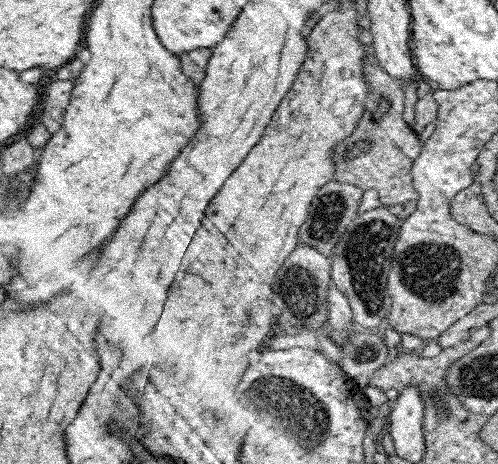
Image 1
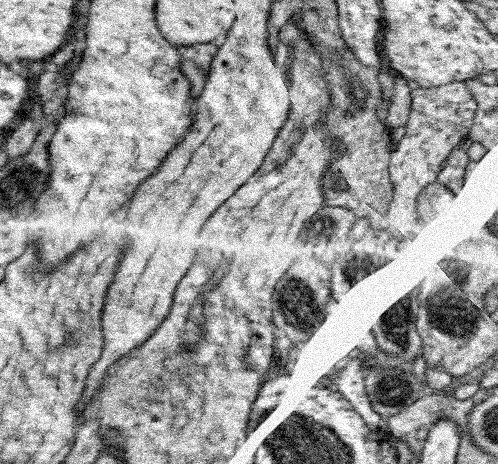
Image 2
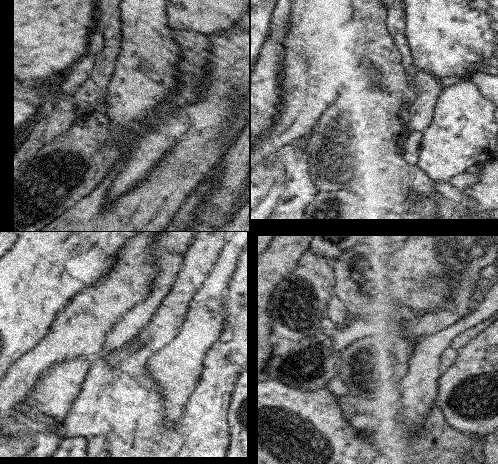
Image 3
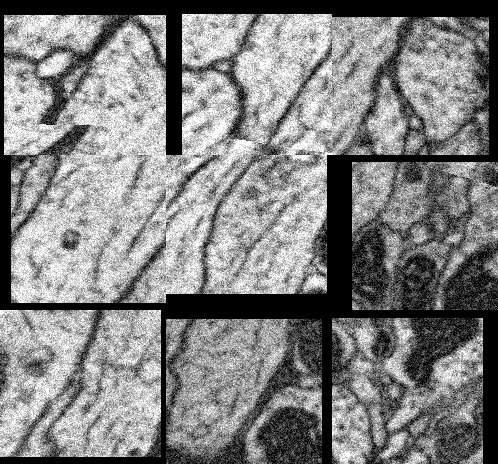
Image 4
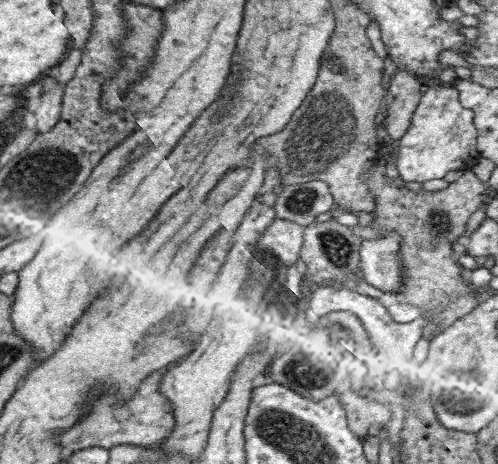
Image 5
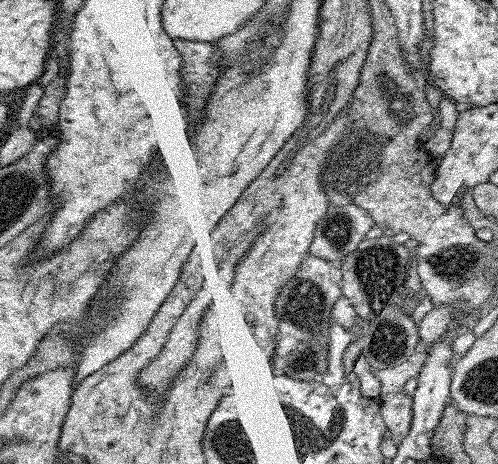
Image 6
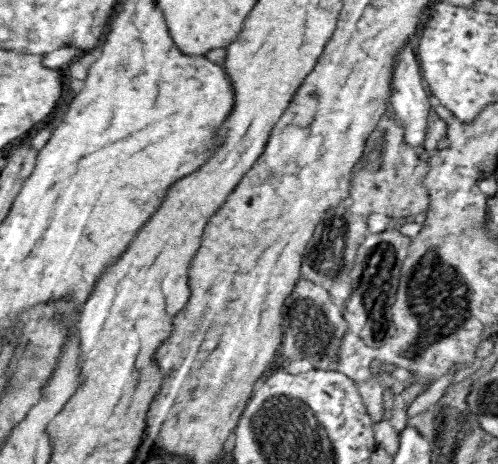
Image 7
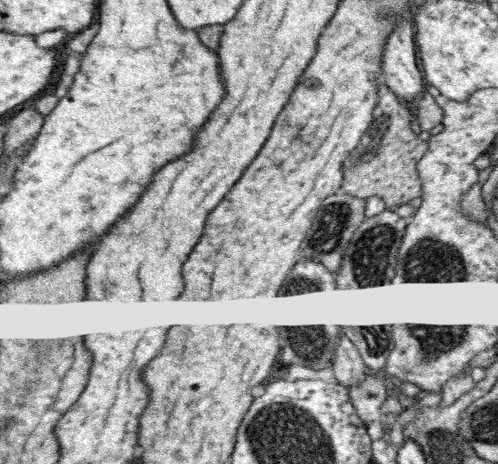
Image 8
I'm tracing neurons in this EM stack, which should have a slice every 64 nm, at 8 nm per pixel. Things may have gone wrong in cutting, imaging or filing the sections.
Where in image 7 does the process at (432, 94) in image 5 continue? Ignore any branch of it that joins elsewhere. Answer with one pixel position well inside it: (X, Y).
(452, 291)

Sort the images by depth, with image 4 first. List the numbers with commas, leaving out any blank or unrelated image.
4, 7, 8, 1, 2, 6, 3, 5

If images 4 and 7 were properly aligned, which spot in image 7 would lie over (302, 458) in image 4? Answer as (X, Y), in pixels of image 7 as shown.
(297, 446)

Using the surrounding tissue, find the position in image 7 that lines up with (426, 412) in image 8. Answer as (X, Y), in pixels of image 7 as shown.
(426, 389)

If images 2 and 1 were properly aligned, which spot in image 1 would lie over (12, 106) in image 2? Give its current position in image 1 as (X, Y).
(14, 115)

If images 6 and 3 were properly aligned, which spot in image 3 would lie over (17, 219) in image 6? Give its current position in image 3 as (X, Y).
(56, 203)

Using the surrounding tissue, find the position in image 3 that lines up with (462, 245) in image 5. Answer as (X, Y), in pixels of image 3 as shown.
(489, 255)

